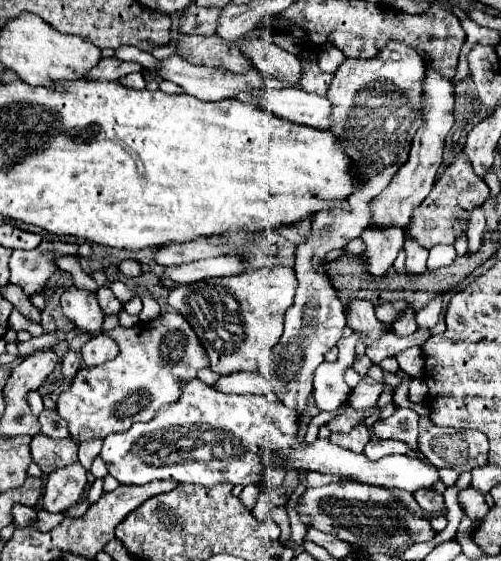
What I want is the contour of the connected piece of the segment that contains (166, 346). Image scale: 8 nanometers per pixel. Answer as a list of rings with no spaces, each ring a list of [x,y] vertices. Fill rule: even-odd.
[[[167,312],[131,328],[117,326],[105,334],[119,344],[119,354],[105,364],[83,366],[57,402],[57,412],[77,442],[99,436],[107,438],[113,432],[127,430],[131,422],[153,420],[161,408],[181,398],[183,386],[197,376],[197,370],[209,368],[205,348],[179,312]]]

